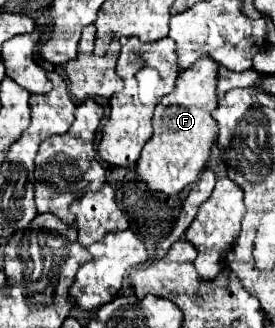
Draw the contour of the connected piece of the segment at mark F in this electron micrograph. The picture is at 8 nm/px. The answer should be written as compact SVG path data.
M203 56L199 62L195 62L191 68L179 74L175 92L171 92L157 104L153 116L153 136L145 144L141 158L137 162L137 174L139 174L137 180L145 182L149 190L161 190L173 196L181 192L187 184L195 182L199 174L207 168L207 162L211 158L211 148L213 144L217 144L217 132L219 132L219 126L211 116L211 112L217 108L217 76L219 76L219 64L211 56Z

